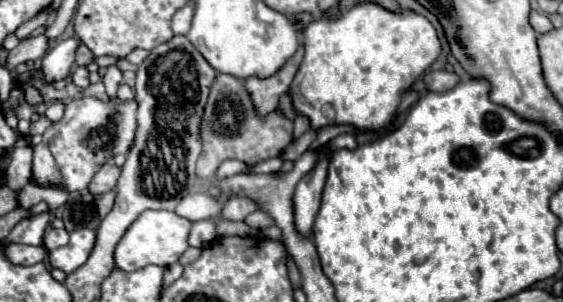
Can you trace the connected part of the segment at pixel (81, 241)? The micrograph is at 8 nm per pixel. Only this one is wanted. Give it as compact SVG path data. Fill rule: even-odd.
M73 230L67 246L49 252L49 262L53 268L59 268L65 274L69 274L87 262L93 246L95 246L95 230Z

